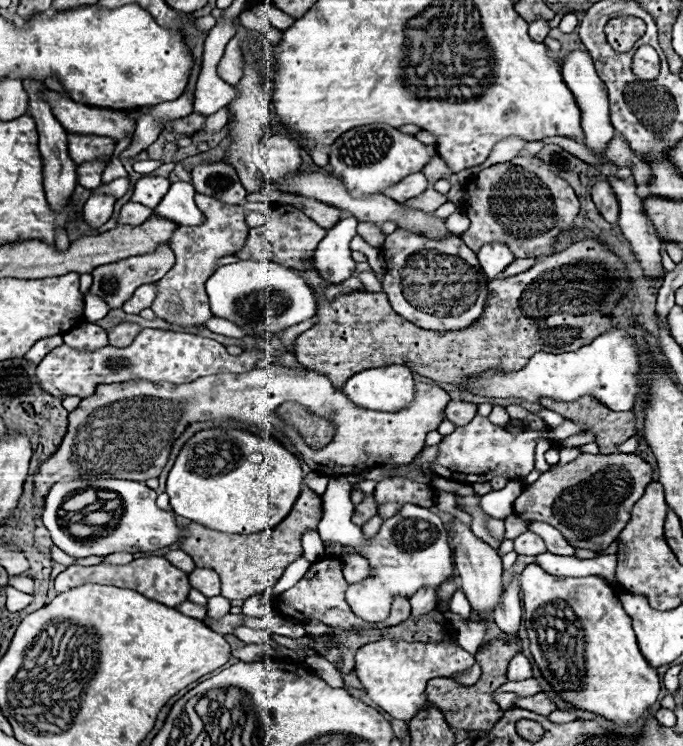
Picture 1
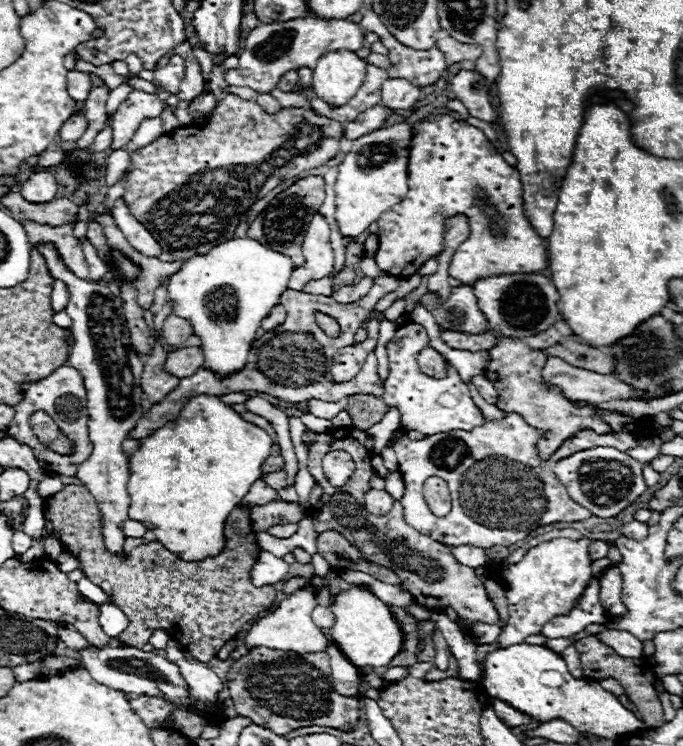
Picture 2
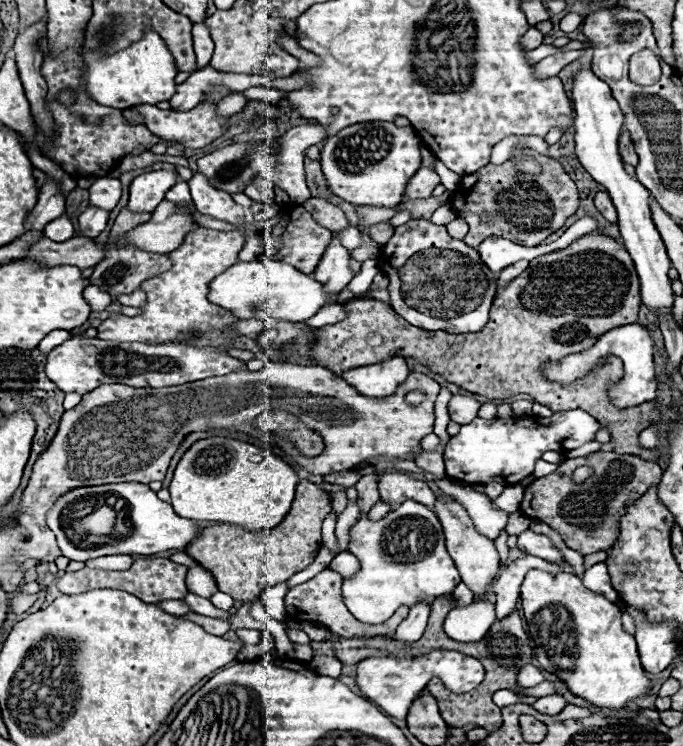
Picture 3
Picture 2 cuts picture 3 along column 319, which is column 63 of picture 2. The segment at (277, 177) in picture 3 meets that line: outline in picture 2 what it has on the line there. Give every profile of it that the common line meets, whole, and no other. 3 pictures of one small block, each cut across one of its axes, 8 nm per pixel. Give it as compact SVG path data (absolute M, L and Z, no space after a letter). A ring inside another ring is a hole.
M84 114L70 116L66 120L66 124L60 128L60 142L74 142L74 140L78 140L84 134L86 126L88 126L88 122L86 122Z

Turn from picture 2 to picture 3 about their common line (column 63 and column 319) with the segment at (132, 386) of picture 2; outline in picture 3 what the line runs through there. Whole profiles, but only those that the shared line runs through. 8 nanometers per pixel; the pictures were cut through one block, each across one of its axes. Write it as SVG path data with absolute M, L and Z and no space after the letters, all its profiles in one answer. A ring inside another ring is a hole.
M334 234L318 262L318 268L314 270L314 278L322 282L330 294L338 294L352 280L352 276L350 250L346 250L340 244L338 234Z

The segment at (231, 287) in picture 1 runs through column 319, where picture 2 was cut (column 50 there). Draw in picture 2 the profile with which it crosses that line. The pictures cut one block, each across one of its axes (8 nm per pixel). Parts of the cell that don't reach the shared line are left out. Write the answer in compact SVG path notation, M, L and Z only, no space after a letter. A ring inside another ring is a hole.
M56 280L56 282L54 282L54 290L52 290L52 298L50 298L50 302L52 302L52 312L62 312L62 310L66 310L68 300L70 300L70 294L68 294L66 284L60 282L60 280Z

